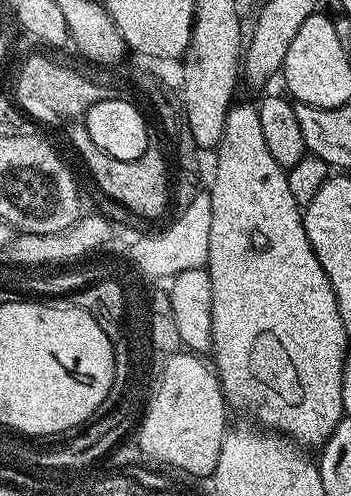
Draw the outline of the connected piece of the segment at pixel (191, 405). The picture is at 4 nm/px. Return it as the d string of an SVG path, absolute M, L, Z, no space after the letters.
M178 350L163 366L162 371L165 374L165 380L162 380L161 390L157 393L149 418L146 420L144 441L146 448L154 456L173 461L174 464L181 464L182 467L189 468L194 476L200 477L201 475L209 478L212 477L213 471L217 468L219 450L223 446L223 438L227 431L227 423L225 424L227 405L225 395L221 392L221 381L218 380L216 371L208 363L205 365L201 360L204 359L191 351Z

